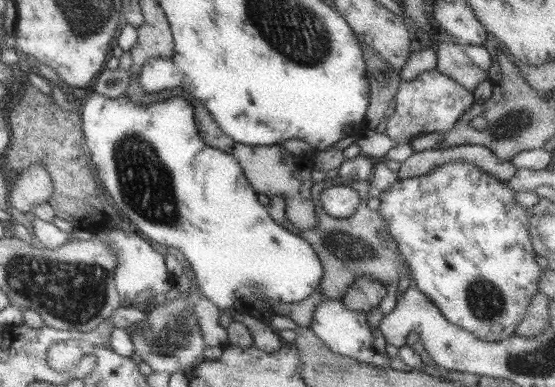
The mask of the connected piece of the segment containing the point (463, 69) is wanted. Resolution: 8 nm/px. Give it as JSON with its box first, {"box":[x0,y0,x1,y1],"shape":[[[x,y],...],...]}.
{"box":[436,35,489,92],"shape":[[[439,35],[439,41],[436,46],[437,69],[443,75],[449,76],[449,79],[453,79],[455,83],[459,83],[461,87],[465,87],[467,91],[472,92],[483,78],[489,78],[487,71],[476,66],[467,57],[461,43],[456,45],[449,37]]]}

